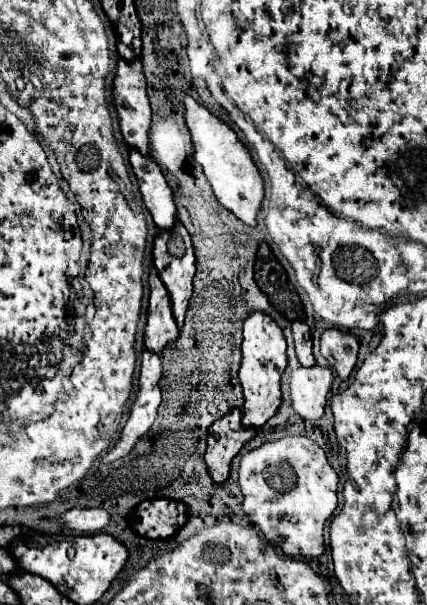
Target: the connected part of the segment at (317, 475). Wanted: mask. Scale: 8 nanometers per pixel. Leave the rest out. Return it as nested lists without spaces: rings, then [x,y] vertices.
[[[282,437],[264,443],[242,455],[238,475],[238,483],[244,495],[242,511],[245,516],[238,520],[239,522],[235,522],[237,525],[254,527],[270,543],[278,545],[290,557],[320,557],[324,553],[324,523],[338,505],[338,475],[330,467],[322,447],[318,447],[308,437]]]

